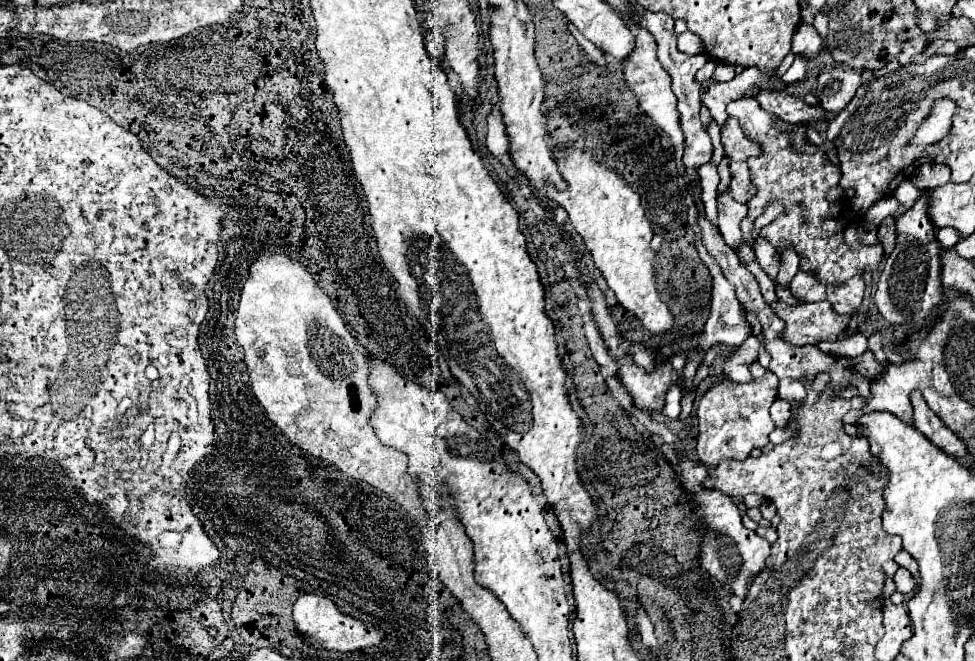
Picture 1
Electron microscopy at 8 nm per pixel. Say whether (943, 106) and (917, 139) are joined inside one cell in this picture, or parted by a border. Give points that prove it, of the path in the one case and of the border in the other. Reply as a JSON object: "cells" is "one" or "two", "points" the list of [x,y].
{"cells":"one","points":[[926,134]]}

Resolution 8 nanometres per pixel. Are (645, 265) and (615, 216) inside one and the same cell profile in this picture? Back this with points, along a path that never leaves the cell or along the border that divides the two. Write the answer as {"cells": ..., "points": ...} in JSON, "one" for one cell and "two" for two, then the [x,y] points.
{"cells":"one","points":[[639,250],[619,233]]}

